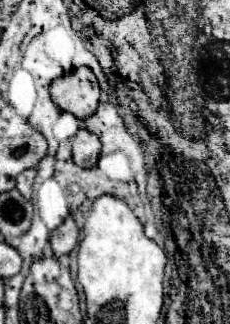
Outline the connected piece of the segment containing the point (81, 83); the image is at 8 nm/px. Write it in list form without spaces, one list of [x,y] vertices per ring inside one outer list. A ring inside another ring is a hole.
[[[77,67],[51,83],[51,99],[63,111],[85,119],[97,111],[99,83],[89,67]]]

